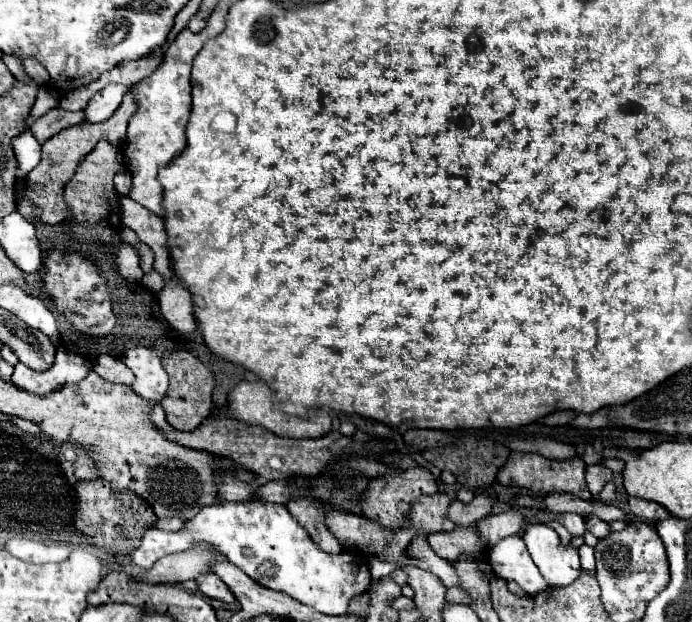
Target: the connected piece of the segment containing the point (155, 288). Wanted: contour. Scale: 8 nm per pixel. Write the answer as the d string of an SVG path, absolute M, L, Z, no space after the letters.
M152 270L152 274L146 274L146 276L142 278L142 282L144 282L144 286L146 286L148 290L152 290L152 292L156 292L156 294L164 288L164 280L162 280L162 276L160 276L156 270Z

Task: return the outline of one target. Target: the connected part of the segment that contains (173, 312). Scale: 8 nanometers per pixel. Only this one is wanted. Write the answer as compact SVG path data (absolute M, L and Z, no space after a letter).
M172 278L172 282L160 292L158 298L162 316L176 332L190 334L196 330L196 322L192 316L192 298L184 288L178 288L176 278Z

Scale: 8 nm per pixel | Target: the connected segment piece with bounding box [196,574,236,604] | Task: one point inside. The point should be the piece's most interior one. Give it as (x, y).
(210, 585)

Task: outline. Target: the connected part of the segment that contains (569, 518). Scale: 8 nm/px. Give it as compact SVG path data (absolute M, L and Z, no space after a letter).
M564 514L562 524L570 530L570 534L572 534L572 536L582 536L582 534L586 532L584 518L582 518L582 516L578 516L578 514Z

